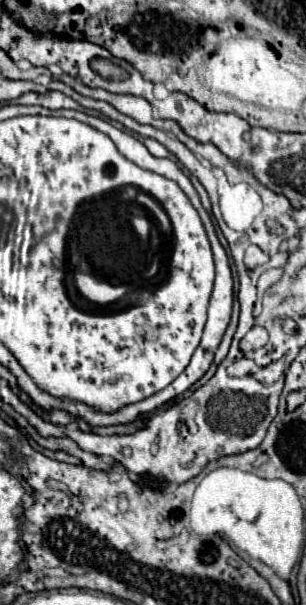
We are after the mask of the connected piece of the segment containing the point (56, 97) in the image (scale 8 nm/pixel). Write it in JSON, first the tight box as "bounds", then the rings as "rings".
{"bounds":[23,90,75,110],"rings":[[[47,90],[43,94],[39,92],[29,92],[23,96],[23,104],[39,104],[51,110],[59,110],[59,108],[75,108],[75,100],[65,96],[63,92],[55,92],[55,90]]]}

